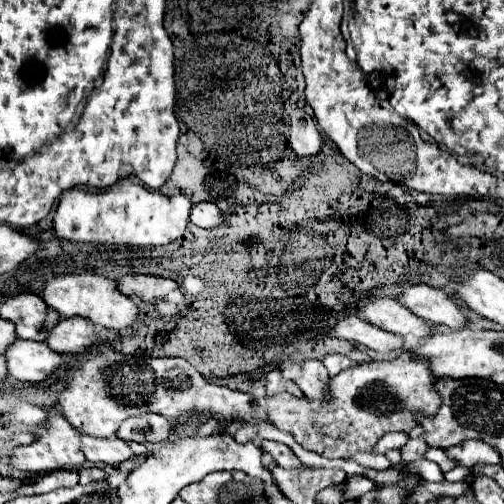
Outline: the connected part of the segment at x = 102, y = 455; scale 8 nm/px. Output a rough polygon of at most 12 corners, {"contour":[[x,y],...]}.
{"contour":[[81,435],[91,463],[121,463],[133,451],[119,437]]}

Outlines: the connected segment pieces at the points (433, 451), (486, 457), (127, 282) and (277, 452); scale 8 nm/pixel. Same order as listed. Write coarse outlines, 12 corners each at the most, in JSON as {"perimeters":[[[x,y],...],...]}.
{"perimeters":[[[429,447],[423,457],[441,467],[447,473],[449,465],[445,449]],[[479,439],[451,447],[459,465],[501,463],[499,451]],[[123,275],[117,289],[127,297],[155,301],[177,289],[173,279]],[[261,441],[267,451],[285,469],[299,465],[297,455],[277,441]]]}

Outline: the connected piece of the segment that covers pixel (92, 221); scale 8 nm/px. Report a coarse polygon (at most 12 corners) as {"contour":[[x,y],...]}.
{"contour":[[127,179],[61,195],[53,227],[71,241],[167,245],[191,199]]}

